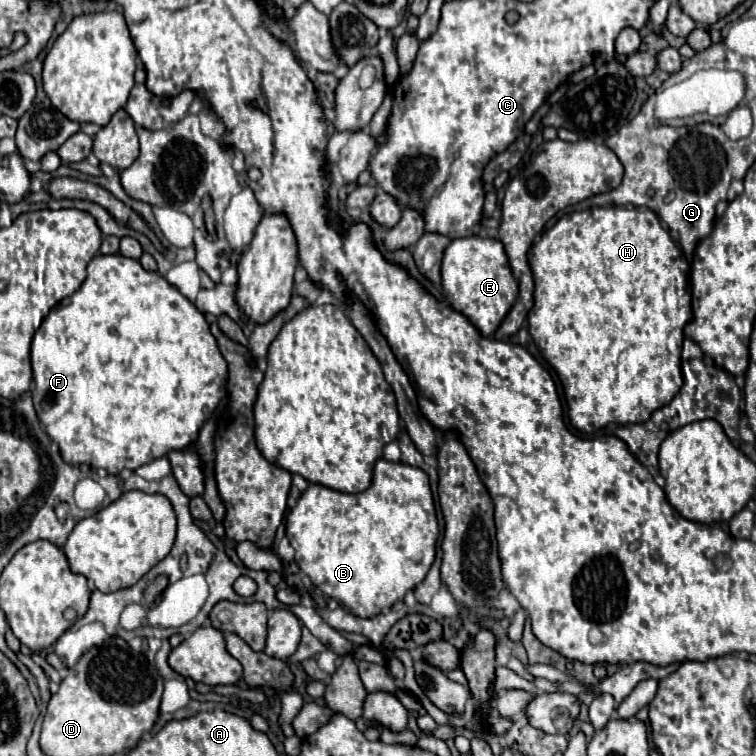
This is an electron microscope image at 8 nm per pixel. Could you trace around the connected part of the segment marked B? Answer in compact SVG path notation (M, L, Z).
M378 459L374 465L372 485L362 493L342 493L312 483L302 491L294 509L286 515L286 537L296 551L294 561L322 589L324 595L336 599L342 607L360 617L374 617L382 609L392 607L406 591L414 589L428 573L440 535L434 499L428 475L418 467Z

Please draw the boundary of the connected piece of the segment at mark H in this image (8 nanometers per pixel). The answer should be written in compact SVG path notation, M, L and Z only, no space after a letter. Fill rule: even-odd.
M608 205L575 211L558 219L558 223L544 231L540 241L534 243L528 251L528 263L534 273L534 307L528 313L528 331L536 345L540 347L544 359L556 369L560 383L564 387L564 397L568 403L570 425L586 435L596 429L606 427L608 423L644 423L650 419L652 411L664 407L682 387L682 367L680 351L684 341L684 325L692 317L690 307L690 265L684 259L680 247L672 241L670 233L662 227L658 215L646 207Z

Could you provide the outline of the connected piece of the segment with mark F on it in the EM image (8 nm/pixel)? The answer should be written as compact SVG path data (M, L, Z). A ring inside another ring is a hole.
M120 253L114 255L96 255L88 263L88 277L80 285L80 289L58 303L48 317L42 321L40 329L34 333L32 339L32 353L34 353L34 407L38 419L46 425L48 435L58 443L62 459L70 465L90 465L94 469L104 469L110 475L118 475L122 469L136 471L140 465L146 465L158 457L168 455L174 449L186 449L198 439L202 425L210 419L214 409L218 407L220 399L226 395L226 379L228 379L228 363L220 355L218 343L210 333L210 327L204 315L196 309L192 301L188 301L176 287L172 287L160 273L146 271L140 261L128 259Z

